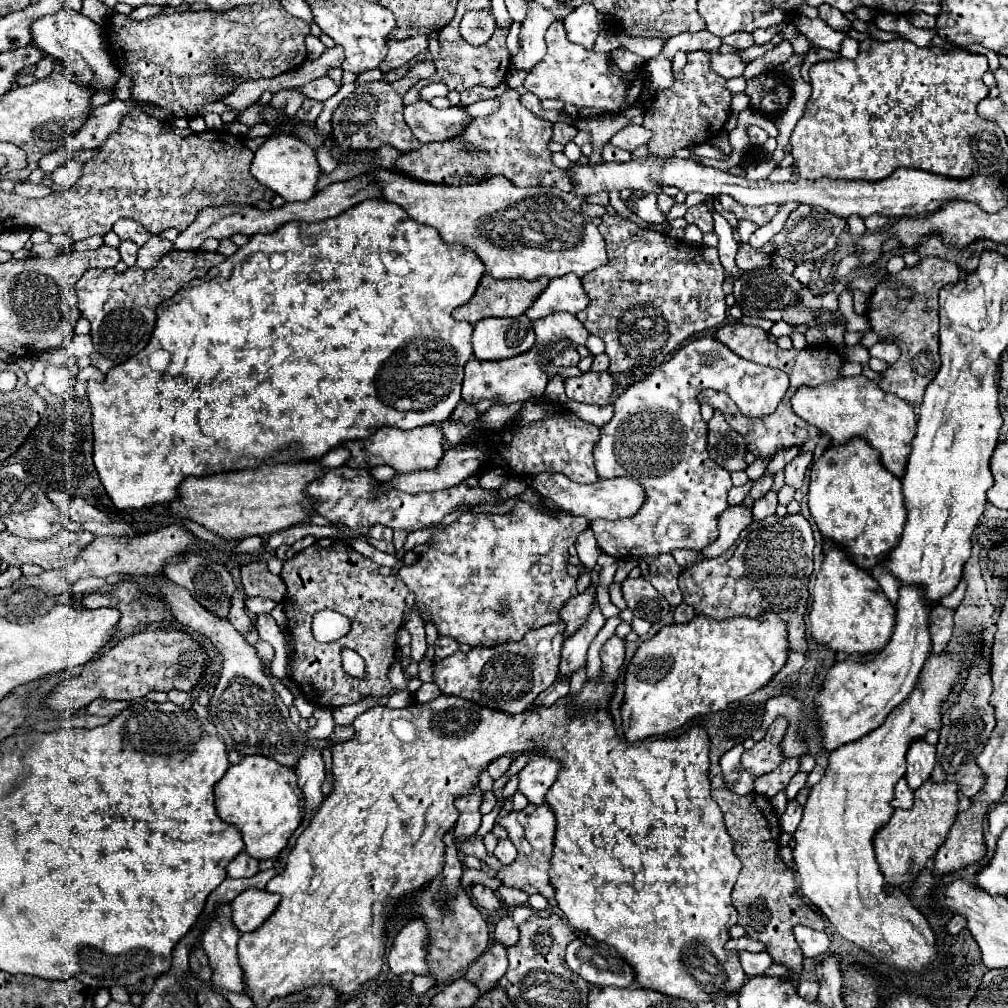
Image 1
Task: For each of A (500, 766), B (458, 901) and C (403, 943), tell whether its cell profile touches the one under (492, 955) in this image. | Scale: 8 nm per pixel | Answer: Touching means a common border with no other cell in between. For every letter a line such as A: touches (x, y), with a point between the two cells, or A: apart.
A: apart
B: touches (475, 959)
C: apart

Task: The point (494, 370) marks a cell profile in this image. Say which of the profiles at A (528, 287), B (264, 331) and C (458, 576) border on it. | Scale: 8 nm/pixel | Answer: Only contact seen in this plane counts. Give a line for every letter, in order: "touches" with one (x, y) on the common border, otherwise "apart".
A: apart
B: touches (462, 378)
C: apart

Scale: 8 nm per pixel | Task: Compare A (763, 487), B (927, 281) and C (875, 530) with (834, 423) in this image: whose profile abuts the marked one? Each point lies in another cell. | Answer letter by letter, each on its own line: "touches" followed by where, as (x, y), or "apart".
A: apart
B: touches (893, 393)
C: touches (874, 449)

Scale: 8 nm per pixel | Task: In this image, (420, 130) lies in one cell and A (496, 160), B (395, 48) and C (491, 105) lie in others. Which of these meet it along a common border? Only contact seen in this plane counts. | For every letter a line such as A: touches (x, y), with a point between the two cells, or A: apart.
A: touches (449, 139)
B: apart
C: touches (466, 111)

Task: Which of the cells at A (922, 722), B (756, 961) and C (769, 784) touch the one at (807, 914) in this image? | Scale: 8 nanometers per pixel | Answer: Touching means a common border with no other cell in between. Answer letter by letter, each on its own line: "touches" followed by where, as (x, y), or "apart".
A: touches (806, 898)
B: touches (770, 955)
C: touches (761, 794)

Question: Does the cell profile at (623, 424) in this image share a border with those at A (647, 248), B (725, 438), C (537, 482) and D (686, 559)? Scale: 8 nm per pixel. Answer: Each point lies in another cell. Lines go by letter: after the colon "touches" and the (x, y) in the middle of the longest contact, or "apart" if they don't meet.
A: touches (665, 361)
B: touches (709, 453)
C: touches (640, 506)
D: touches (685, 548)

